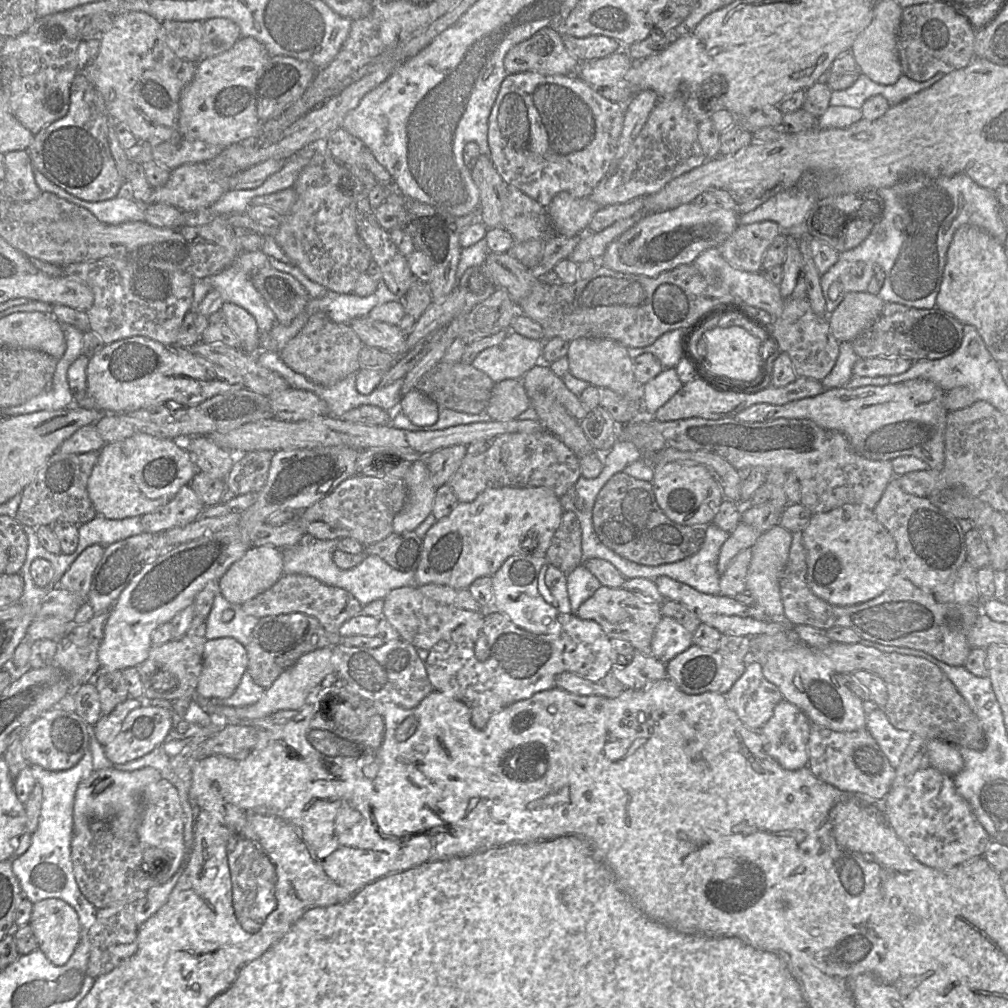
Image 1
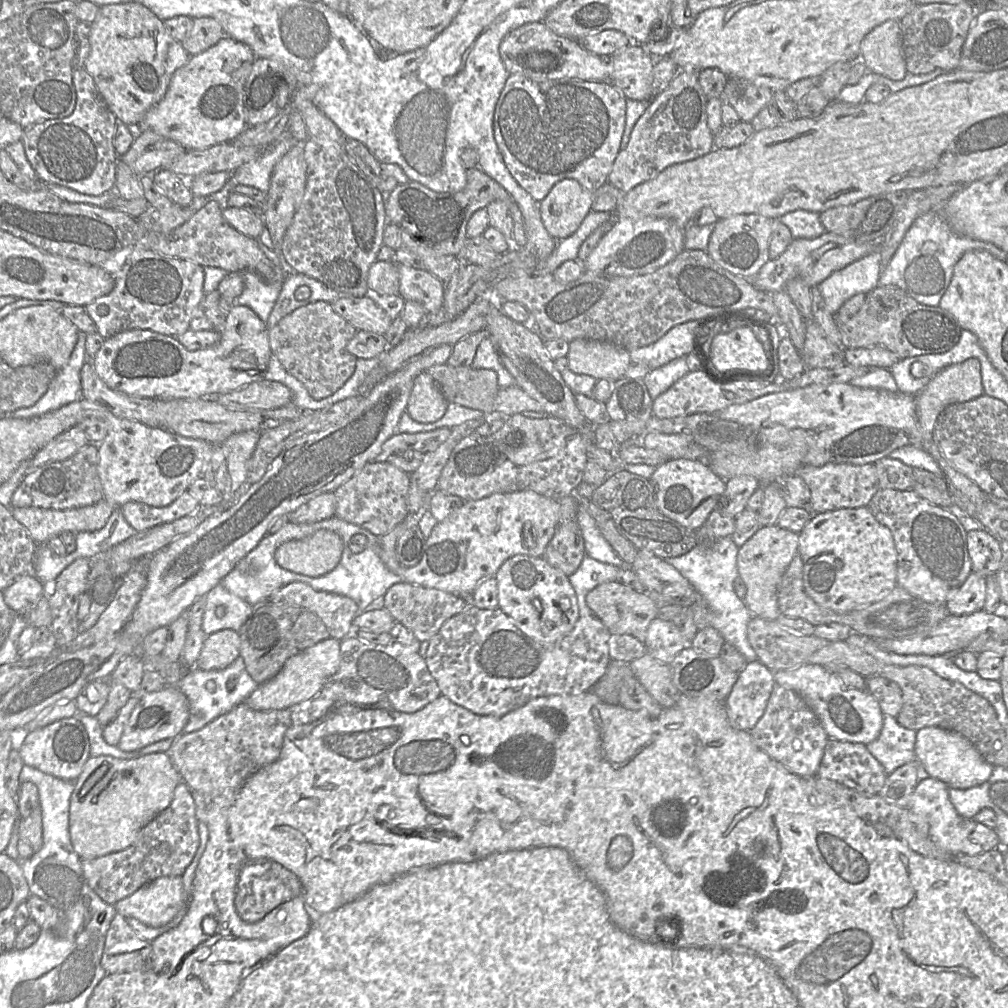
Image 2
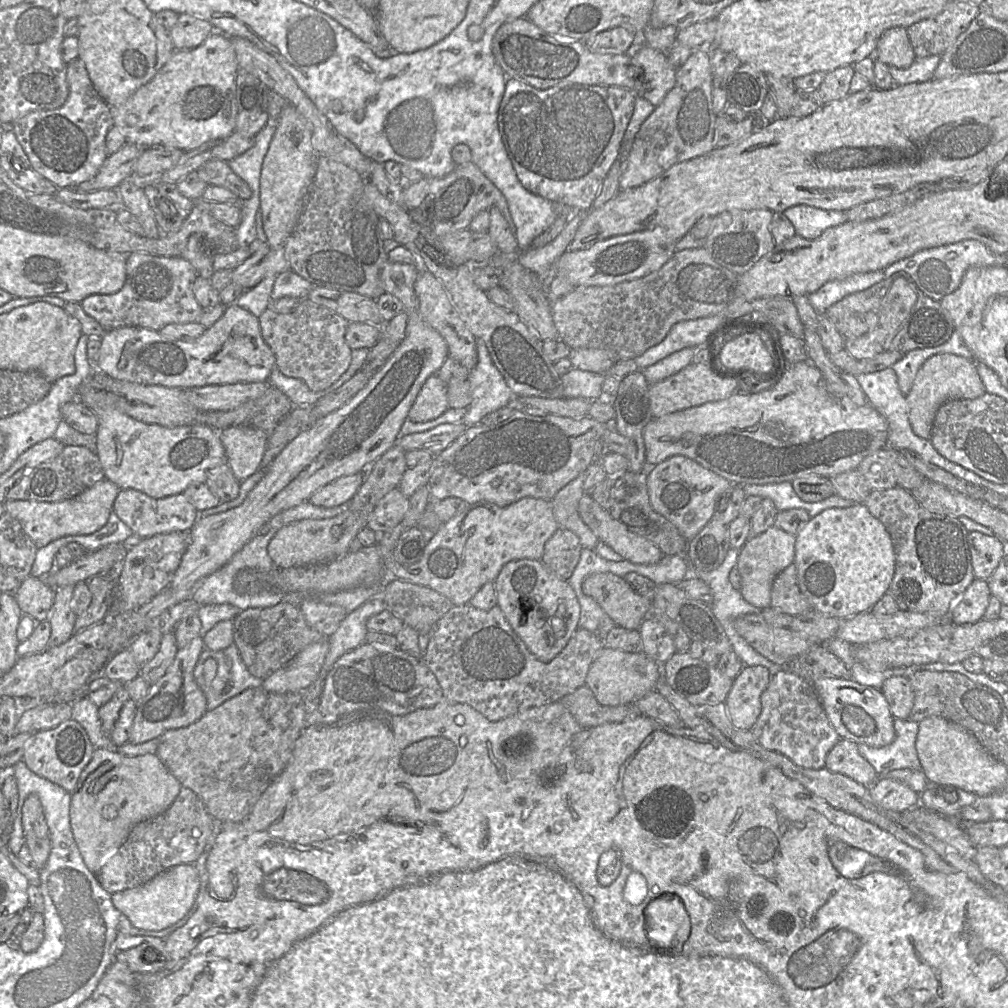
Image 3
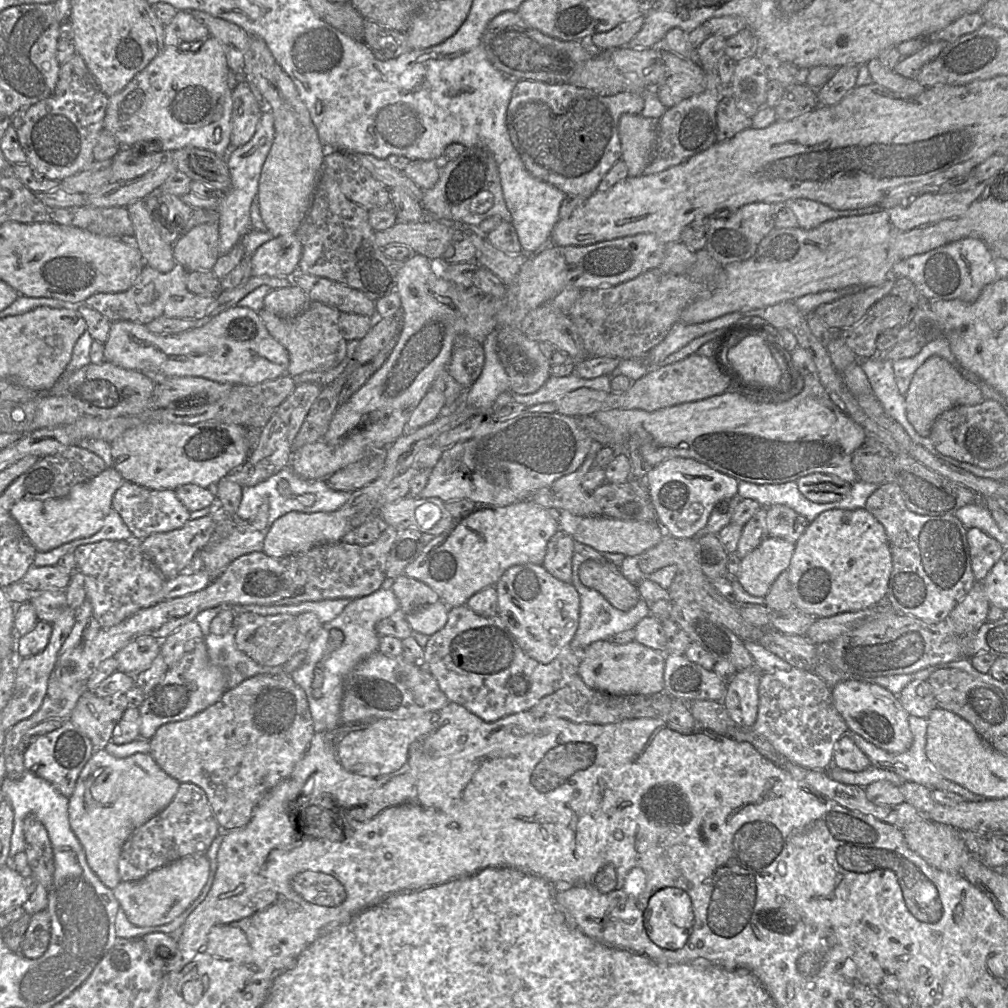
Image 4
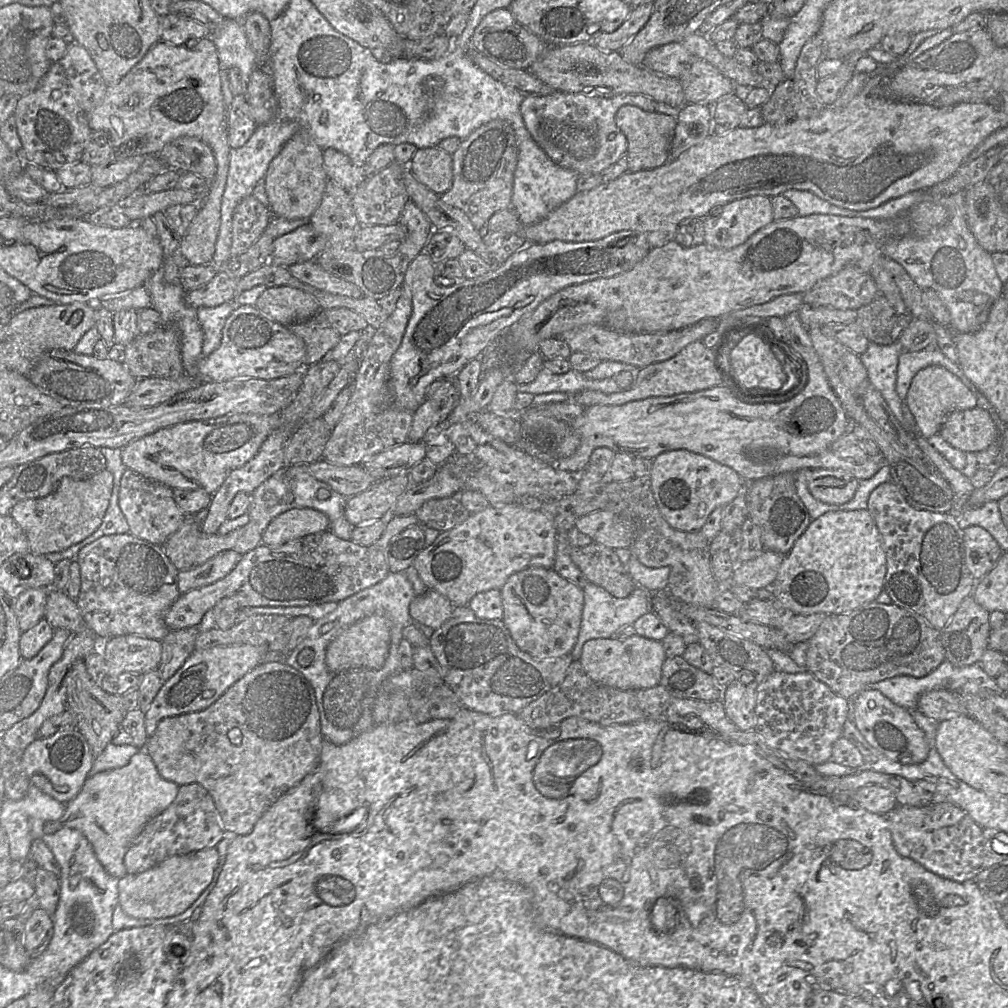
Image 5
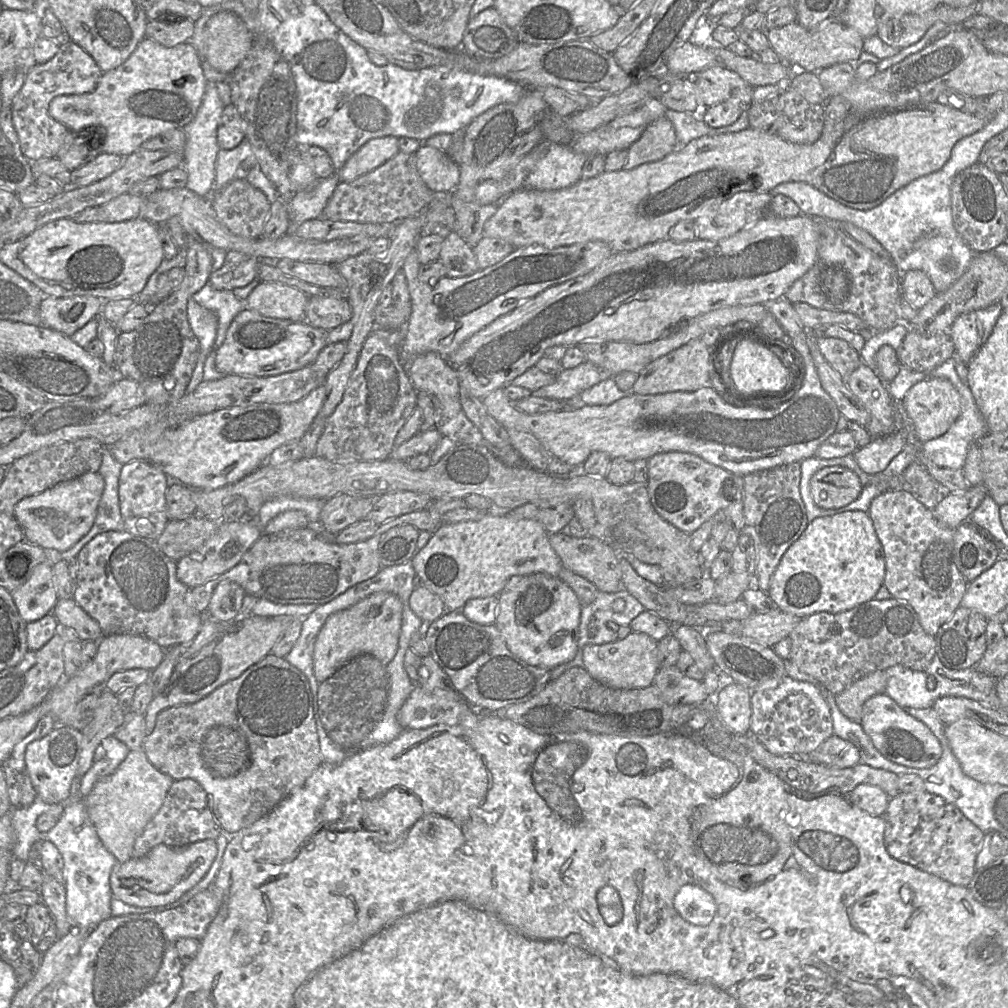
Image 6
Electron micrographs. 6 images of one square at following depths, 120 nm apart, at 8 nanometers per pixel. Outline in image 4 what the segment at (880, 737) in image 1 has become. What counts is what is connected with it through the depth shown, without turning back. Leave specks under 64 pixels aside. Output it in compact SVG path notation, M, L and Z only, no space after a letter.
M908 716L913 735L911 747L903 753L890 753L865 740L862 736L848 731L856 746L865 753L871 765L898 774L904 781L914 782L928 789L936 789L946 780L926 756L927 719Z

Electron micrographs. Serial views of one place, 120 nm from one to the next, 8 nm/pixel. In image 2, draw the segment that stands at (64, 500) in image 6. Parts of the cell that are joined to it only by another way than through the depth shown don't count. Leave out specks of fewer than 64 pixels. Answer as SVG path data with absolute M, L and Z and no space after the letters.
M104 499L96 504L66 510L43 509L37 507L11 507L13 517L27 530L36 544L46 544L51 537L64 532L93 532L100 530L107 523L115 507Z

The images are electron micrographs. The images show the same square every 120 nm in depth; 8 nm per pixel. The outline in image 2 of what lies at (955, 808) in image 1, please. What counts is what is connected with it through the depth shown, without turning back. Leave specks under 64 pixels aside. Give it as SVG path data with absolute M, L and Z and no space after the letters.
M927 777L917 783L907 809L927 821L930 837L952 857L956 854L978 855L998 848L1000 843L995 829L961 816L949 799L948 790L942 781Z

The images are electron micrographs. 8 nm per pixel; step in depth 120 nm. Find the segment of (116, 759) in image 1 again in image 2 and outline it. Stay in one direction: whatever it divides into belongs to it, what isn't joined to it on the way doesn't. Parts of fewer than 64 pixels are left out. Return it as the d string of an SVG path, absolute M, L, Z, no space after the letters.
M166 685L139 700L131 712L117 746L122 751L131 752L160 740L174 739L183 733L188 719L189 704L186 696L175 685Z

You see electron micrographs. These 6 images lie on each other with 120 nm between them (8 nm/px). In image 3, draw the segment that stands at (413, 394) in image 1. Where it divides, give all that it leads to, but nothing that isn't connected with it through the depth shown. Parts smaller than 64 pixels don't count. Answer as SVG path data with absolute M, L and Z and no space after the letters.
M433 374L421 387L407 419L412 422L427 422L439 417L448 408L447 385L437 374Z

